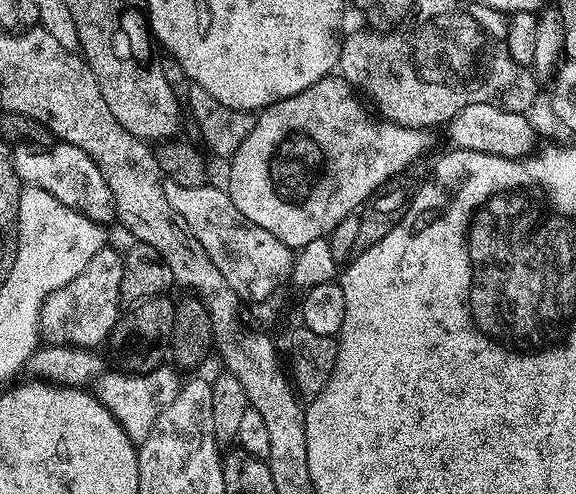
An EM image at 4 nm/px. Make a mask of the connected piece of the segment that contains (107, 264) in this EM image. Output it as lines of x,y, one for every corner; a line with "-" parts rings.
113,247
96,251
96,255
92,255
92,263
88,263
72,283
54,291
42,304
40,333
49,344
92,349
109,338
120,316
118,305
123,304
120,295
120,279
124,279
122,258
123,254
117,253

